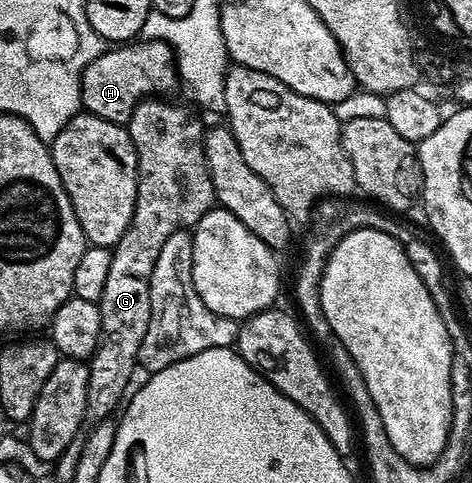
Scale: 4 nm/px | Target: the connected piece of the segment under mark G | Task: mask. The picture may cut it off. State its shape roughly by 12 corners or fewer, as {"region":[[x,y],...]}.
{"region":[[164,98],[127,124],[135,213],[112,248],[81,431],[138,370],[151,273],[215,206],[206,124]]}

